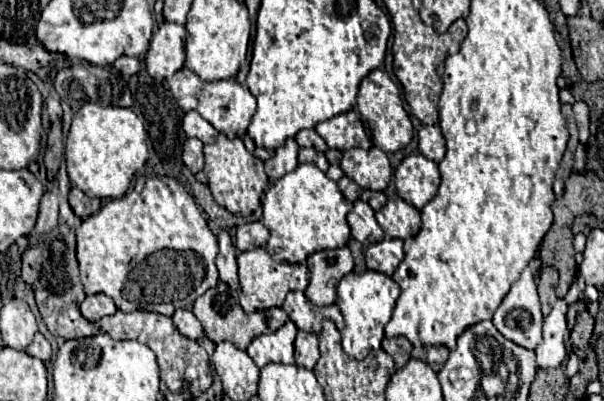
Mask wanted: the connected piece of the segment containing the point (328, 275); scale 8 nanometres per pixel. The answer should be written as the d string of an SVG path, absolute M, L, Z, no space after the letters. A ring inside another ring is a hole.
M348 247L342 249L326 249L308 257L310 283L306 289L306 297L318 307L334 305L336 287L344 275L348 275L354 267L354 259Z

